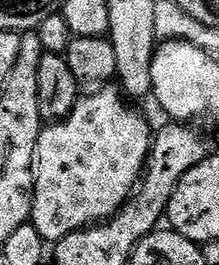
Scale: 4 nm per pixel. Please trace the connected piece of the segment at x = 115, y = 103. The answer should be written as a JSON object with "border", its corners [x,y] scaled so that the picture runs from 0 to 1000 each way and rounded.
{"border":[[[475,317],[443,340],[457,340],[443,355],[388,351],[370,362],[297,457],[205,472],[155,558],[155,755],[137,845],[174,860],[174,891],[192,891],[219,921],[279,913],[320,891],[320,875],[397,868],[548,804],[658,668],[703,475],[612,404],[580,400],[603,392],[575,381],[571,358],[525,321]]]}

